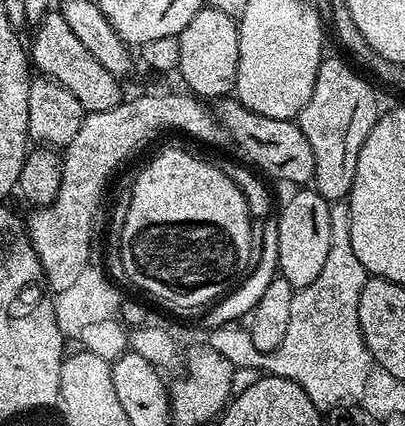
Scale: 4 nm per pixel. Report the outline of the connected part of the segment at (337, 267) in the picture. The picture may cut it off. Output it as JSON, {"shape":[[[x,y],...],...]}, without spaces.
{"shape":[[[344,202],[333,203],[330,207],[330,254],[326,254],[322,274],[318,274],[318,278],[314,278],[310,286],[293,291],[290,302],[290,327],[286,330],[286,338],[282,338],[282,346],[278,346],[273,352],[259,352],[250,338],[247,327],[225,326],[211,329],[207,333],[207,347],[218,350],[222,358],[232,363],[233,369],[264,368],[260,370],[298,382],[298,386],[306,390],[310,402],[314,402],[314,406],[321,410],[331,410],[349,402],[359,401],[363,394],[363,386],[366,384],[366,376],[374,365],[358,322],[358,298],[362,298],[362,286],[369,278],[370,274],[354,254],[354,246],[350,246],[348,205]]]}

